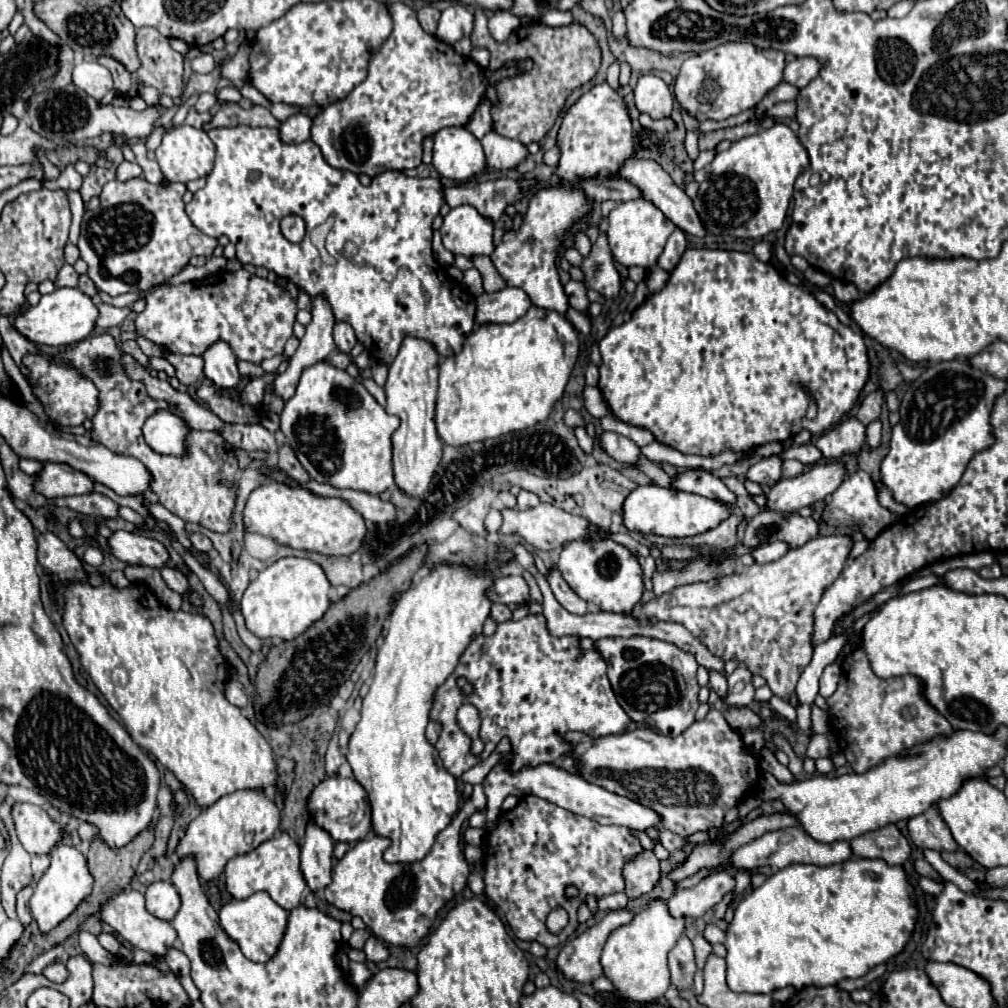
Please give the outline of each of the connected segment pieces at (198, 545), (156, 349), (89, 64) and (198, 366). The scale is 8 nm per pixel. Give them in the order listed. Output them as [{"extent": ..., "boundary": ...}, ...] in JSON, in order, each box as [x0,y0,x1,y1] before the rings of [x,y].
[{"extent":[188,532,212,552],"boundary":[[[194,532],[194,534],[190,534],[188,536],[190,538],[190,542],[192,542],[192,546],[196,548],[196,550],[200,550],[200,552],[208,552],[210,548],[212,548],[212,544],[210,544],[210,540],[204,536],[204,534],[200,534],[200,532]]]},{"extent":[136,336,165,357],"boundary":[[[138,336],[136,341],[140,346],[141,350],[148,357],[164,357],[165,350],[161,346],[154,344],[153,342],[147,340],[142,336]]]},{"extent":[72,60,112,100],"boundary":[[[96,60],[78,62],[72,72],[72,82],[96,100],[100,100],[102,96],[106,96],[108,90],[112,90],[110,70],[98,64]]]},{"extent":[166,354,202,384],"boundary":[[[168,354],[166,360],[176,368],[176,378],[182,384],[196,384],[202,378],[202,356],[194,354]]]}]

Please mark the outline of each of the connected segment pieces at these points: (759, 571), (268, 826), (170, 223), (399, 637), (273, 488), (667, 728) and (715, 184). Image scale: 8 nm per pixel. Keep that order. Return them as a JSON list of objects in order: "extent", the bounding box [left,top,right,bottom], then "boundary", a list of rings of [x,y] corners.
[{"extent":[640,534,854,702],"boundary":[[[848,534],[818,536],[800,548],[792,548],[786,556],[782,556],[776,562],[752,564],[744,574],[732,574],[706,584],[688,584],[682,588],[674,588],[672,592],[662,594],[652,602],[640,606],[642,618],[656,616],[658,620],[678,622],[686,626],[698,640],[702,640],[704,646],[708,646],[712,654],[724,660],[736,658],[738,662],[746,664],[754,674],[760,674],[766,678],[774,696],[782,698],[784,702],[790,702],[804,668],[812,660],[810,636],[812,636],[812,624],[814,624],[814,610],[824,590],[840,576],[842,568],[846,566],[852,546],[854,546],[854,540]]]},{"extent":[176,790,280,880],"boundary":[[[238,790],[216,804],[204,808],[196,820],[192,820],[186,828],[186,836],[180,838],[176,846],[176,856],[186,858],[194,856],[198,866],[198,876],[202,880],[216,880],[224,874],[224,866],[230,858],[252,852],[262,842],[270,840],[274,830],[280,826],[280,812],[274,802],[266,798],[264,792],[258,790]]]},{"extent":[78,178,218,296],"boundary":[[[132,178],[128,182],[114,180],[104,186],[100,194],[100,208],[86,210],[84,214],[80,242],[78,242],[80,258],[88,264],[88,276],[98,286],[98,290],[110,296],[146,290],[184,270],[192,256],[206,256],[206,258],[212,256],[218,242],[202,234],[192,224],[192,220],[184,210],[184,202],[182,202],[184,192],[186,192],[186,184],[160,186],[160,184],[150,184],[144,178]]]},{"extent":[346,564,494,862],"boundary":[[[438,564],[414,588],[400,592],[392,600],[390,628],[376,656],[374,680],[362,704],[362,718],[350,736],[346,760],[354,770],[354,778],[368,792],[372,808],[372,830],[378,836],[390,838],[390,848],[384,852],[386,862],[416,862],[422,860],[436,842],[436,836],[452,822],[458,810],[456,778],[434,756],[436,748],[428,744],[424,730],[436,688],[454,672],[458,658],[476,634],[482,634],[484,620],[490,616],[492,600],[488,596],[494,578],[486,570],[474,570],[466,564]]]},{"extent":[244,482,366,556],"boundary":[[[264,482],[250,494],[244,506],[244,528],[248,534],[268,536],[282,546],[326,556],[350,556],[358,550],[366,534],[364,518],[344,500],[318,498],[304,488],[290,488],[276,482]]]},{"extent":[596,636,700,736],"boundary":[[[644,636],[602,638],[596,646],[608,664],[608,678],[618,704],[634,722],[654,728],[664,736],[678,736],[694,722],[694,714],[700,706],[700,686],[696,682],[698,664],[692,654]]]},{"extent":[694,122,808,238],"boundary":[[[776,122],[772,128],[758,130],[754,136],[746,136],[728,150],[716,154],[708,166],[706,180],[700,184],[700,192],[694,198],[694,208],[704,228],[714,236],[762,238],[782,228],[794,182],[808,164],[808,152],[798,136],[786,124]]]}]

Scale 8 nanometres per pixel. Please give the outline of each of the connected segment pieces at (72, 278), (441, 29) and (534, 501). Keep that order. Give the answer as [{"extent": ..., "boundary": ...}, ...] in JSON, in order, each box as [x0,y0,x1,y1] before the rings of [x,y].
[{"extent":[56,264,78,288],"boundary":[[[64,264],[64,266],[62,266],[62,270],[58,272],[56,286],[58,286],[58,288],[62,288],[62,286],[76,288],[76,286],[78,286],[78,272],[76,272],[70,264]]]},{"extent":[436,4,474,44],"boundary":[[[452,4],[440,16],[436,38],[440,38],[446,44],[454,44],[464,36],[470,36],[472,22],[474,22],[474,16],[466,6]]]},{"extent":[518,490,540,510],"boundary":[[[520,490],[520,494],[518,494],[518,508],[520,510],[530,510],[530,508],[534,508],[538,504],[540,504],[540,498],[534,492]]]}]

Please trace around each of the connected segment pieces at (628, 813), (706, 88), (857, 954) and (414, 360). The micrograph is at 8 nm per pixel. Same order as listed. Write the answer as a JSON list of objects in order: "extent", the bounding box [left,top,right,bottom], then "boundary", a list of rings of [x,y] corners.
[{"extent":[482,754,662,832],"boundary":[[[510,754],[504,756],[504,760],[500,764],[496,764],[490,774],[484,778],[482,786],[484,786],[484,794],[488,798],[488,812],[486,812],[486,830],[494,828],[496,820],[499,820],[502,808],[502,802],[506,796],[514,794],[514,796],[526,796],[526,794],[536,794],[540,798],[546,798],[554,804],[558,804],[560,808],[566,808],[574,814],[586,816],[590,820],[596,820],[598,824],[608,824],[608,826],[626,826],[638,832],[646,832],[648,828],[656,828],[660,830],[662,826],[662,816],[658,812],[654,812],[652,808],[646,808],[626,796],[618,796],[614,792],[606,792],[606,788],[596,786],[586,782],[582,776],[574,776],[568,772],[562,772],[558,766],[554,764],[540,764],[538,768],[522,768],[522,772],[518,772],[516,776],[510,776],[504,770],[504,764],[510,762]]]},{"extent":[674,42,784,120],"boundary":[[[726,42],[702,54],[690,56],[676,78],[674,96],[692,116],[704,120],[726,120],[754,108],[758,100],[782,82],[784,54],[774,48],[756,48],[752,42]]]},{"extent":[726,858,916,994],"boundary":[[[850,858],[840,864],[830,864],[830,866],[814,866],[814,864],[790,864],[776,874],[772,874],[762,886],[754,888],[750,894],[746,894],[740,904],[734,910],[734,918],[726,928],[726,984],[732,992],[756,992],[756,994],[772,994],[780,988],[792,986],[794,990],[802,990],[808,986],[836,986],[840,980],[846,978],[860,978],[874,966],[890,960],[894,954],[898,954],[914,928],[916,920],[916,908],[910,898],[910,886],[906,882],[906,872],[902,866],[888,866],[884,860],[868,860],[868,858]]]},{"extent":[384,336,442,498],"boundary":[[[406,336],[398,356],[390,364],[388,380],[384,384],[386,398],[388,398],[386,412],[400,418],[400,428],[392,436],[394,480],[396,480],[396,486],[410,498],[418,498],[428,490],[442,458],[442,440],[438,438],[436,424],[434,424],[438,360],[440,360],[440,354],[432,346],[432,342],[424,338],[416,338],[416,336]]]}]

